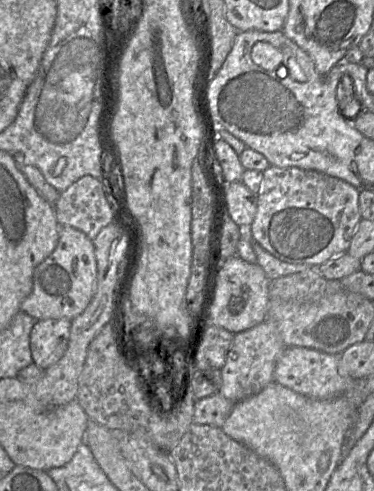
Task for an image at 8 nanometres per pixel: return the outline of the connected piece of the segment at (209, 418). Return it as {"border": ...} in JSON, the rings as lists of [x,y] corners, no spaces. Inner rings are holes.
{"border":[[[216,393],[210,397],[197,400],[194,409],[194,423],[221,428],[237,402],[232,402]]]}

